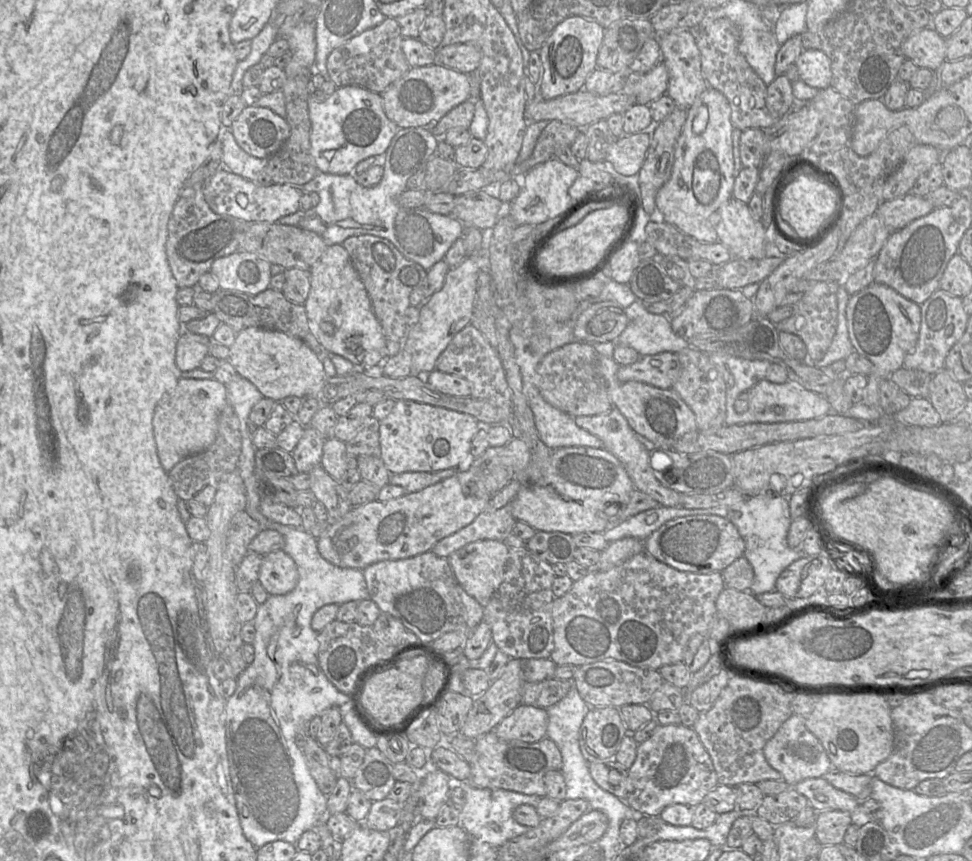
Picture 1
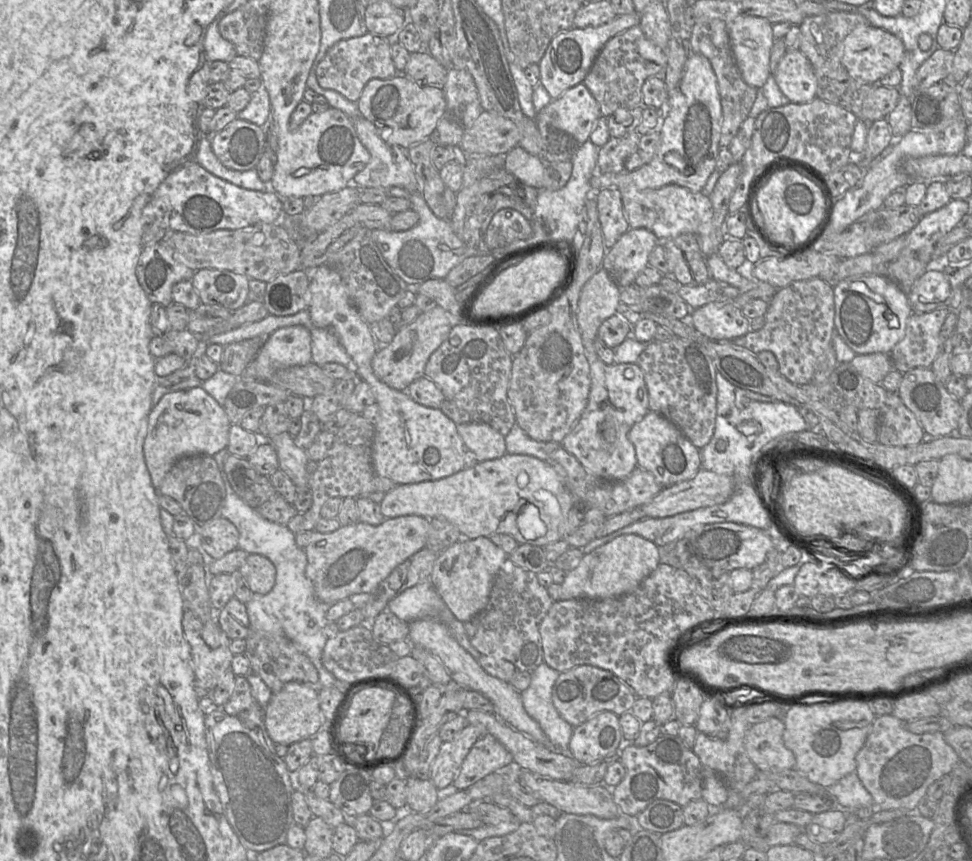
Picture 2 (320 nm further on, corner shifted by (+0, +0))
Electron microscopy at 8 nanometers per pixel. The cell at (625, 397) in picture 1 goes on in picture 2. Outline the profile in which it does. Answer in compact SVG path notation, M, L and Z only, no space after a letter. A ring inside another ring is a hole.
M649 411L628 433L636 451L637 465L650 472L662 488L693 478L701 469L700 450L663 415Z

